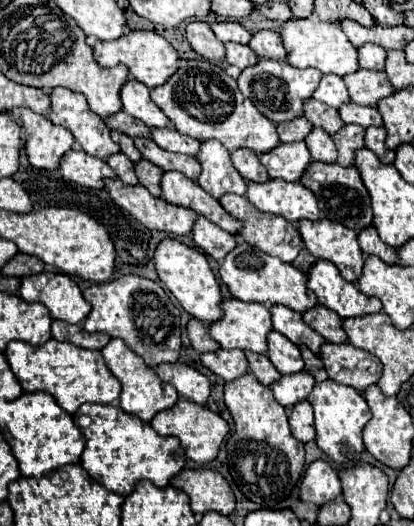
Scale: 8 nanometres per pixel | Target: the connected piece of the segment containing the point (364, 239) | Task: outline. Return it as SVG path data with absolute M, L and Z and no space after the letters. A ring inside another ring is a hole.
M375 227L363 229L363 233L359 233L359 245L361 245L365 255L375 255L381 261L385 261L387 265L395 265L397 263L397 251L391 249L387 243L383 243L379 239L379 233L375 231Z

